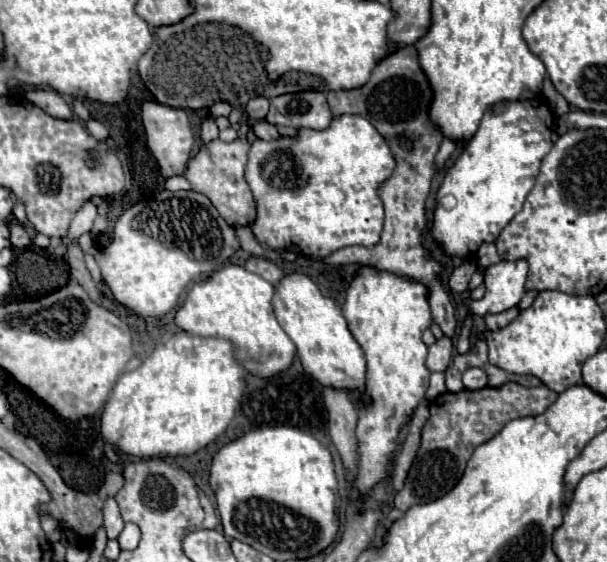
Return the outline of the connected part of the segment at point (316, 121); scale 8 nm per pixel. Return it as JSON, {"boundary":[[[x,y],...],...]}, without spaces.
{"boundary":[[[296,92],[272,98],[266,120],[276,126],[324,130],[332,114],[324,92]]]}

